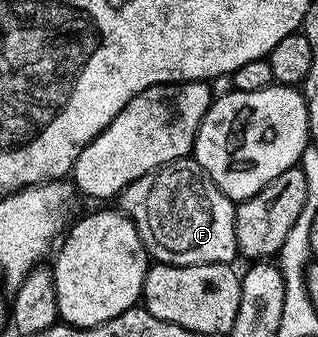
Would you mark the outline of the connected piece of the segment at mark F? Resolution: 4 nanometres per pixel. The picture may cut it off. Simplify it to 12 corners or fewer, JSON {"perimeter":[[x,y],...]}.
{"perimeter":[[194,157],[133,180],[117,206],[148,255],[234,263],[236,203]]}

